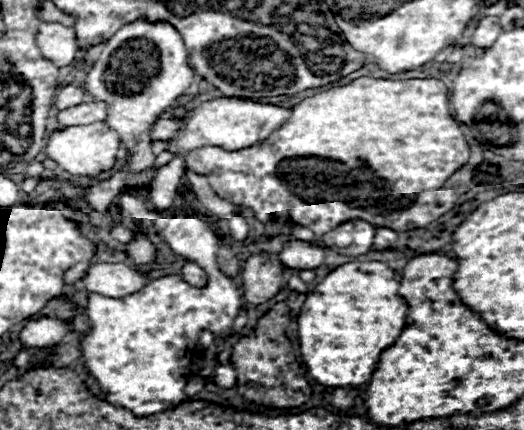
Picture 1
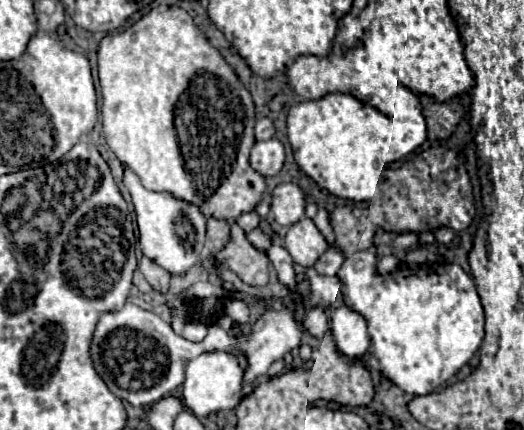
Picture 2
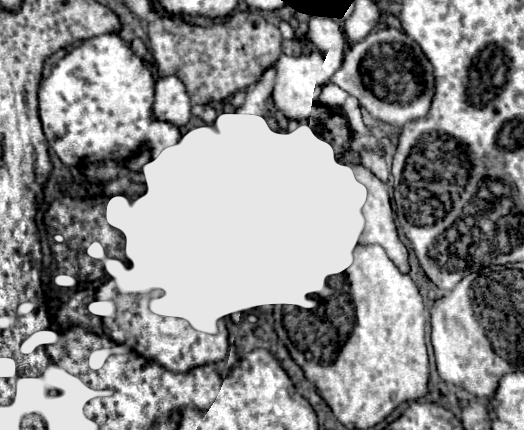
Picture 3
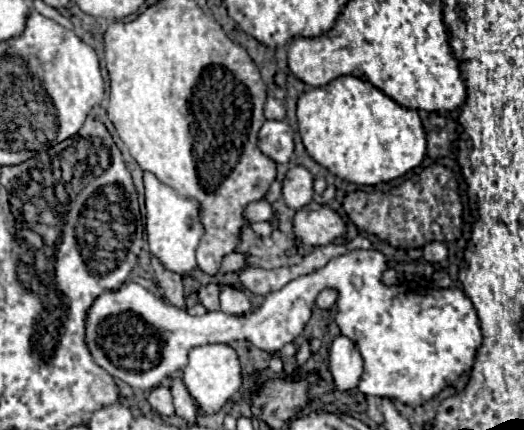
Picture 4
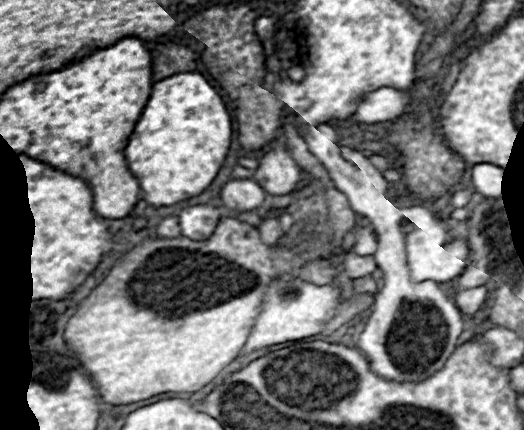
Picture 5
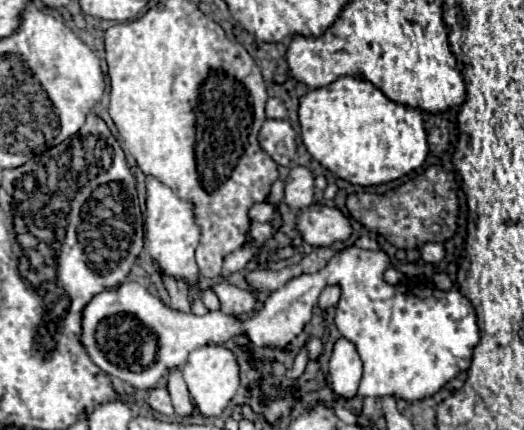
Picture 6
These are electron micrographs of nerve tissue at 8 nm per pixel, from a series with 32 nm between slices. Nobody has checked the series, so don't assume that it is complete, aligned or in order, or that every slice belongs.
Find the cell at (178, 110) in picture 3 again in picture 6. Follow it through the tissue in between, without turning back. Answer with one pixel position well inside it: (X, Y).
(345, 370)

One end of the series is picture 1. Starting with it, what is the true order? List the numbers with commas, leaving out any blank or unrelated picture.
1, 6, 4, 5, 2, 3

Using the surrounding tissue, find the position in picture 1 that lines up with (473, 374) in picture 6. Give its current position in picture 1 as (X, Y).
(100, 408)

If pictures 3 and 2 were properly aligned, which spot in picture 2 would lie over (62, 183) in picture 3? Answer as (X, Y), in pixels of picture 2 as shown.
(460, 245)

